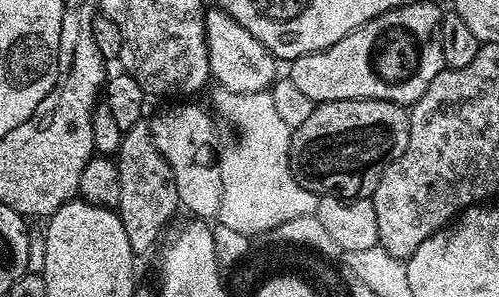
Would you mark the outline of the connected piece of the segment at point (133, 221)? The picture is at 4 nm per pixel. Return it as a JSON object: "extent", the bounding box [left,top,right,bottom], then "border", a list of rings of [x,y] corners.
{"extent":[115,120,180,256],"border":[[[143,120],[124,131],[115,161],[119,168],[120,222],[134,255],[141,256],[154,246],[163,226],[180,207],[174,175],[152,141],[149,124]]]}

